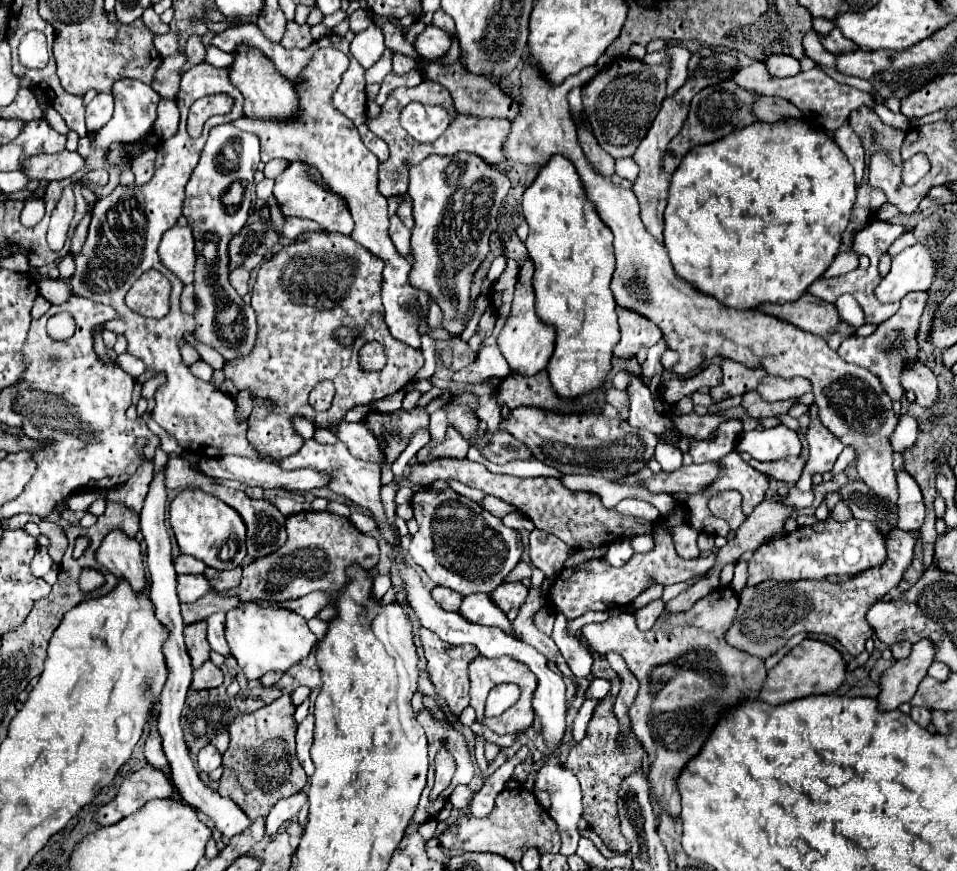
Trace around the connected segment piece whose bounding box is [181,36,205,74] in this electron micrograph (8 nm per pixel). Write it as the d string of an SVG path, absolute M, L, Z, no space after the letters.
M191 36L191 38L187 40L187 50L185 50L185 52L187 52L187 62L185 62L181 74L185 74L185 72L187 72L189 68L193 68L193 66L205 62L205 48L203 48L203 44L201 44L201 36Z

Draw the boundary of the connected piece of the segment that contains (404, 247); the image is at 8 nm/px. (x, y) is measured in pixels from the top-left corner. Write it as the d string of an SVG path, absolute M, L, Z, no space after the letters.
M391 216L391 228L389 228L391 240L395 244L395 248L399 250L401 256L409 256L409 238L411 238L411 230L407 230L401 220L397 216Z

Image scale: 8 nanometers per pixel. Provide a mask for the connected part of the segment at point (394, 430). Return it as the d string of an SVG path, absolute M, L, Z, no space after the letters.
M413 408L413 410L397 410L393 414L371 414L365 422L375 436L385 434L389 438L389 450L387 450L387 464L391 466L393 460L405 450L409 444L409 436L417 428L427 428L429 416L423 412L423 408Z

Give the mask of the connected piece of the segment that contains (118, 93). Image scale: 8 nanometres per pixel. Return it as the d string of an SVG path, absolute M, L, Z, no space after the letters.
M131 78L117 80L111 88L111 94L115 98L115 114L101 130L95 132L95 140L93 140L93 144L103 150L109 150L113 144L129 144L145 138L157 120L157 104L161 100L149 84Z

